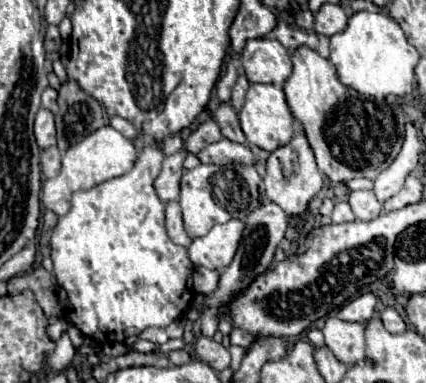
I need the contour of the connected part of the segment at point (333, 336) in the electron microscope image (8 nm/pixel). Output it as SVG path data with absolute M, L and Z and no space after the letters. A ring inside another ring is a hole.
M329 318L323 326L323 336L327 348L347 366L363 360L365 356L365 338L363 324L343 322L339 318Z

